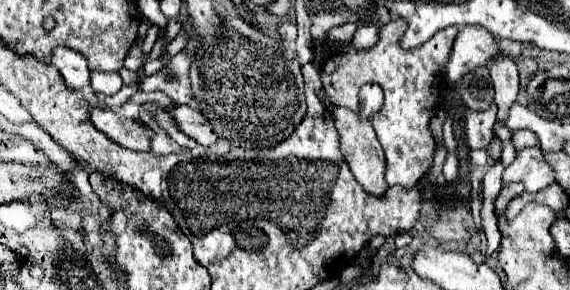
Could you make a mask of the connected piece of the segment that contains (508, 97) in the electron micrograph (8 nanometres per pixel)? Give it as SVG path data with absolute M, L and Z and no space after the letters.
M501 52L501 56L493 58L487 68L491 72L491 80L493 80L493 86L495 86L495 102L499 106L497 120L505 122L507 108L515 102L517 92L519 92L517 66L515 66L515 62L513 62L511 56L507 56L505 52Z

